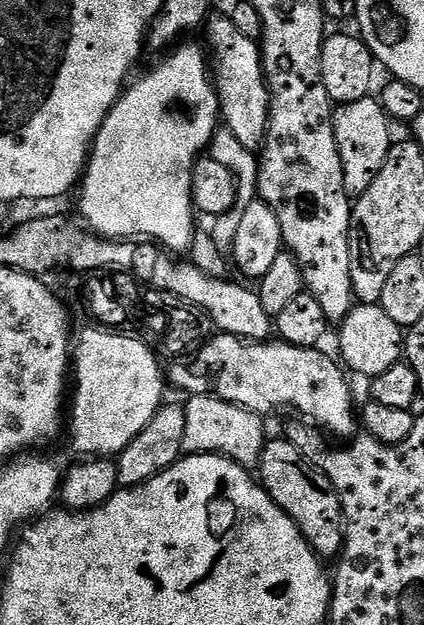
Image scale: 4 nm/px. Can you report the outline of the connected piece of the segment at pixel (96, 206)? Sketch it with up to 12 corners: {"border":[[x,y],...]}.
{"border":[[178,45],[122,93],[79,183],[94,234],[188,251],[221,99]]}

